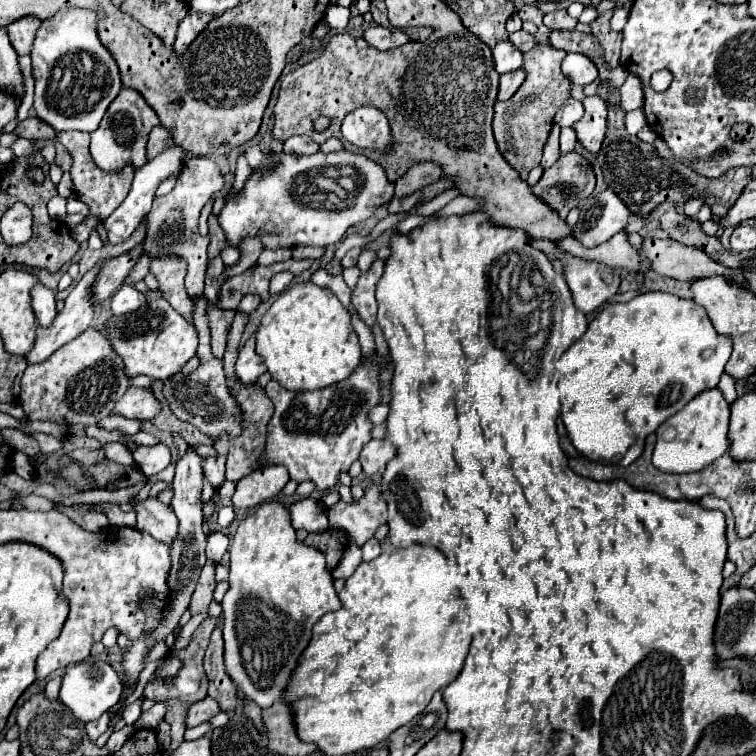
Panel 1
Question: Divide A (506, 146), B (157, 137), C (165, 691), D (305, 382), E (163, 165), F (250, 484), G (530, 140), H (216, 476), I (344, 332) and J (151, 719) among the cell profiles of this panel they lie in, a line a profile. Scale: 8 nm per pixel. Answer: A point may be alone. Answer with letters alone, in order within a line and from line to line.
A G
B
C
D I
E
F
H
J

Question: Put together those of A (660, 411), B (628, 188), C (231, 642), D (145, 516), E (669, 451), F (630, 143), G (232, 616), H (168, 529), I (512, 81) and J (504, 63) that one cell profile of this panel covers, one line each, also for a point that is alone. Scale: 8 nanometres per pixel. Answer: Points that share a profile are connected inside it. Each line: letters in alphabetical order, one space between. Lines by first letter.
A
B F
C G
D H
E
I
J

